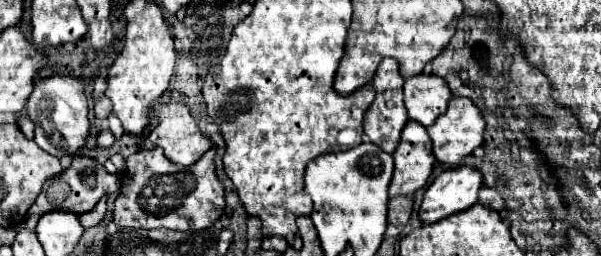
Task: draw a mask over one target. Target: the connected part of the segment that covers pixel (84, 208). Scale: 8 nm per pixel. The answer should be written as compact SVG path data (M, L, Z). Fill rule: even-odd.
M77 155L73 157L73 163L69 169L65 169L63 173L51 177L45 181L43 185L43 191L39 193L35 205L27 211L27 219L25 219L25 225L29 229L33 229L37 225L37 219L43 215L43 213L49 213L49 211L69 211L69 213L87 213L91 211L97 201L107 195L107 193L113 193L121 187L121 177L119 173L111 175L105 171L105 167L101 163L97 163L95 159L89 159L85 155Z

